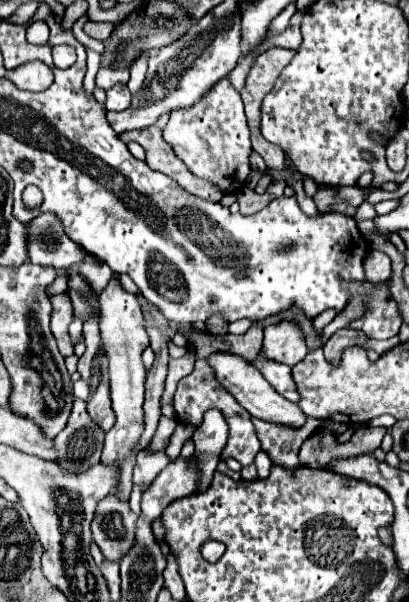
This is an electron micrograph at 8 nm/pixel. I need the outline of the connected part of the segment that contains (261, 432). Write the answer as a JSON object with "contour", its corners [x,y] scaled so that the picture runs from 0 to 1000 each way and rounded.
{"contour":[[[760,693],[760,699],[751,699],[736,709],[707,709],[707,706],[682,706],[638,696],[619,696],[619,706],[643,739],[643,749],[658,752],[667,769],[697,776],[726,776],[731,743],[746,733],[746,726],[756,726],[780,709],[780,696]]]}

